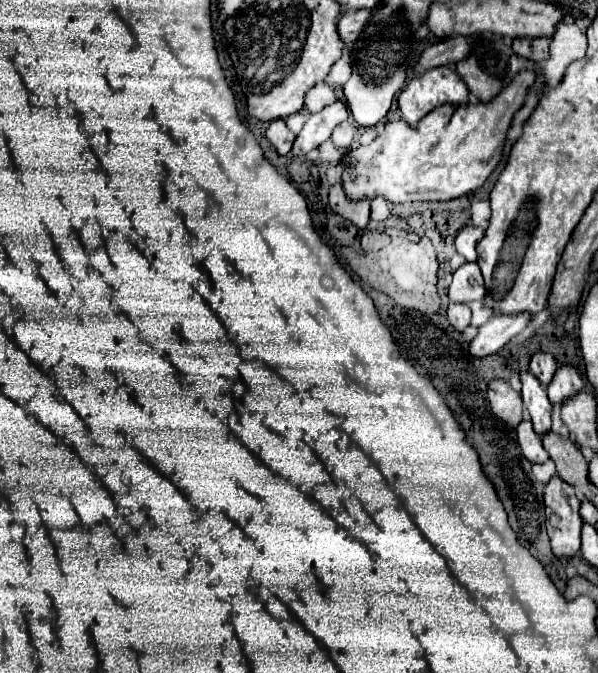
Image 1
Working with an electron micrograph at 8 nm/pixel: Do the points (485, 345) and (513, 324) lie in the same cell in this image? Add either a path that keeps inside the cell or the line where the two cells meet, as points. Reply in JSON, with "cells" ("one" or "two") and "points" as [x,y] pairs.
{"cells":"one","points":[[507,332]]}

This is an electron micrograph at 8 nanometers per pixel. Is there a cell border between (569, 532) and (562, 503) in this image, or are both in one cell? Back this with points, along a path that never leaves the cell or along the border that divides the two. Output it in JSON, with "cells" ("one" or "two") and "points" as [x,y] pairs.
{"cells":"one","points":[[566,522]]}

